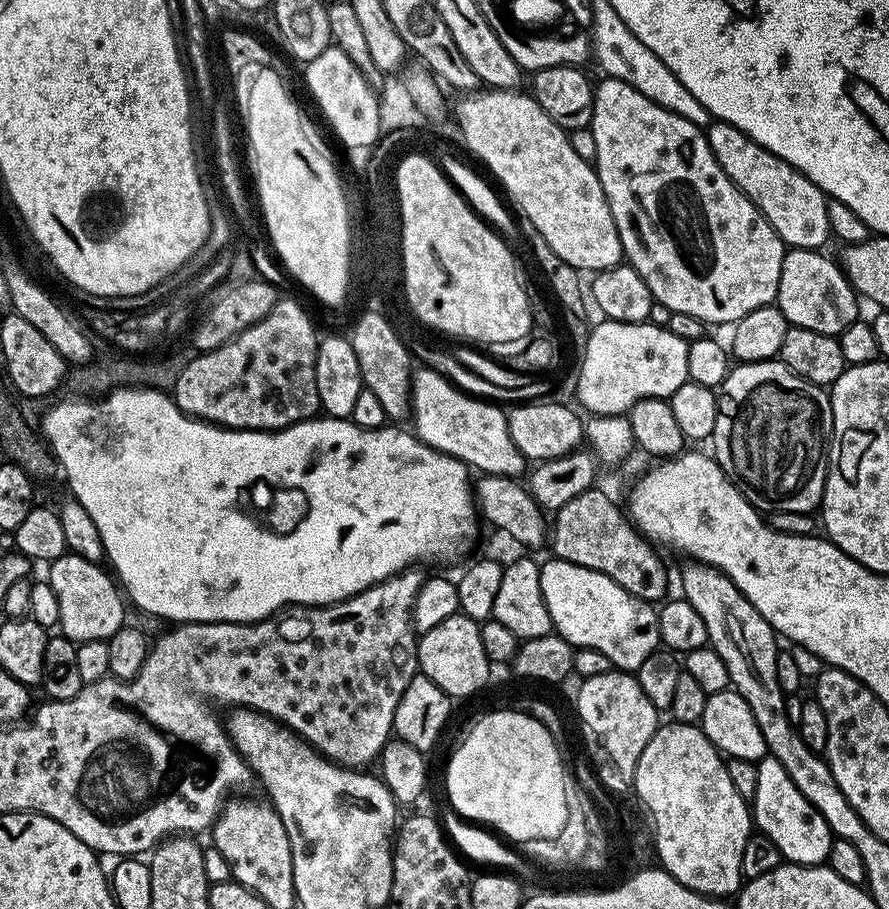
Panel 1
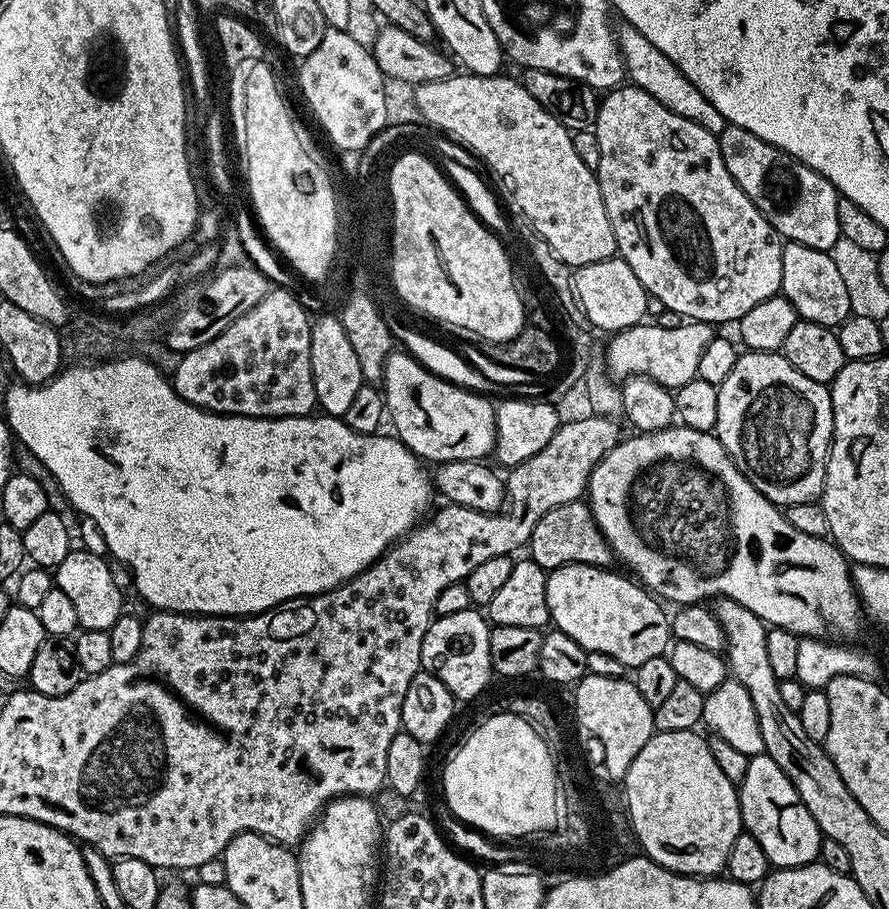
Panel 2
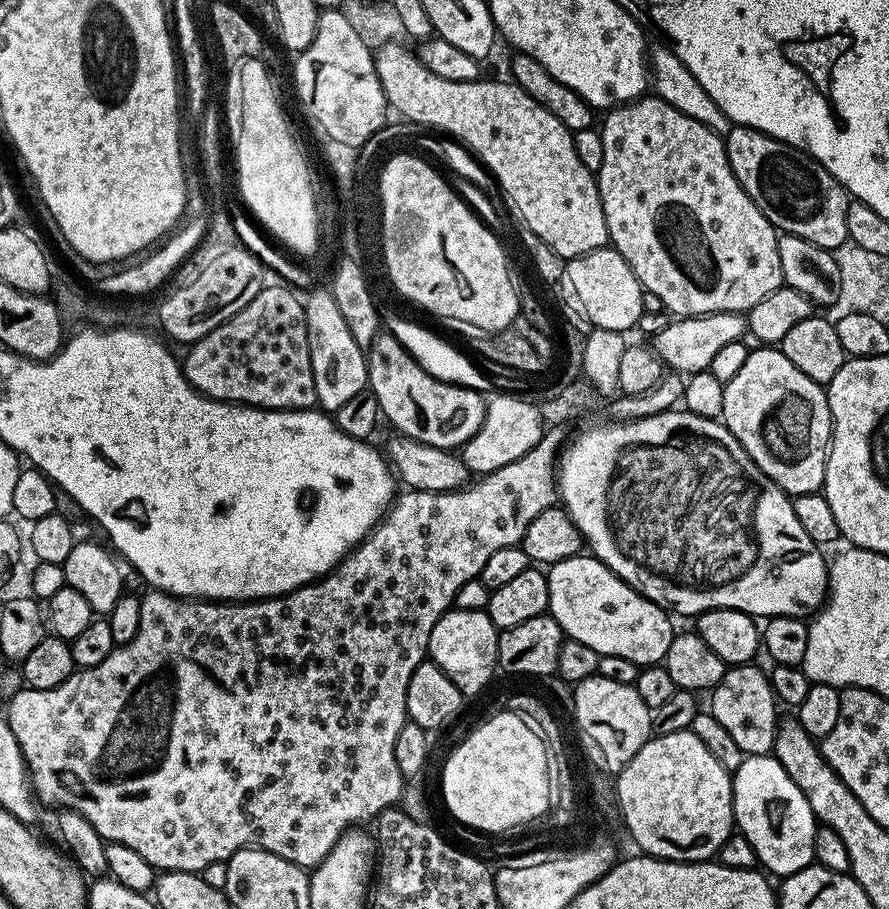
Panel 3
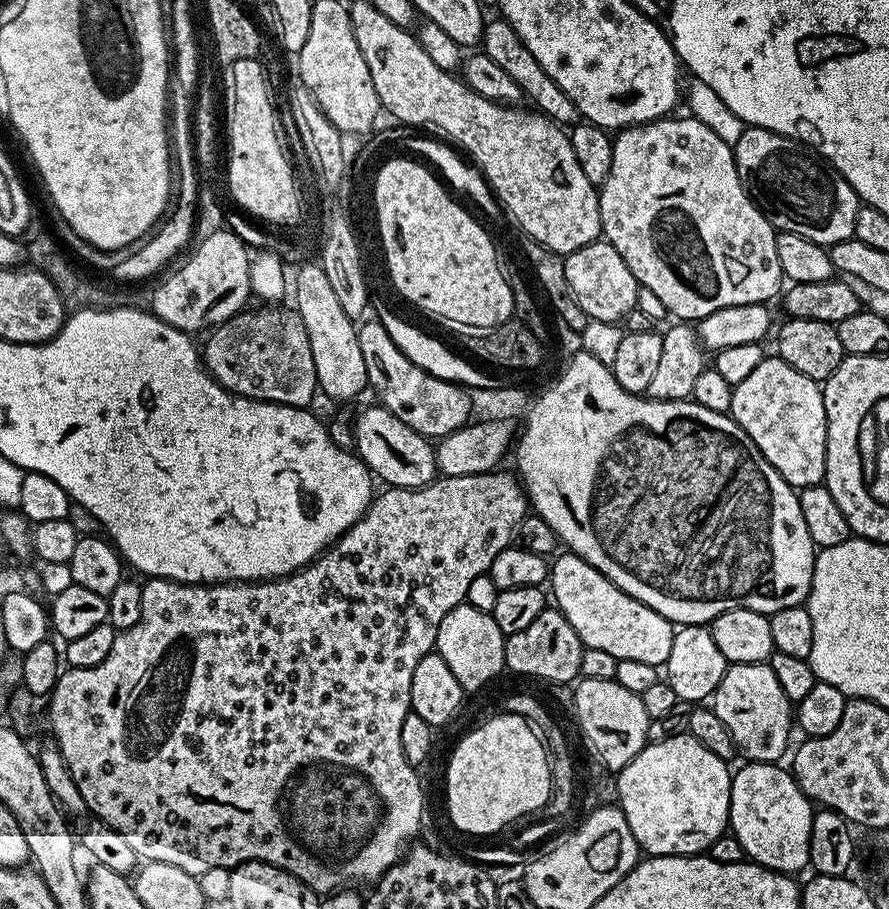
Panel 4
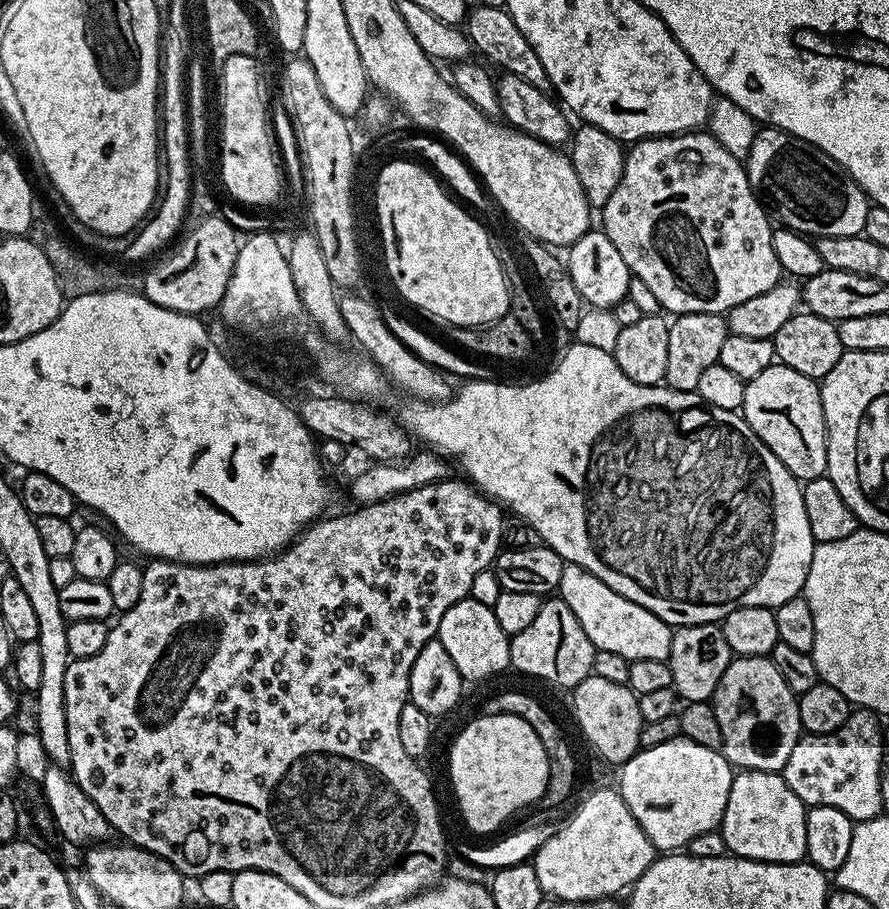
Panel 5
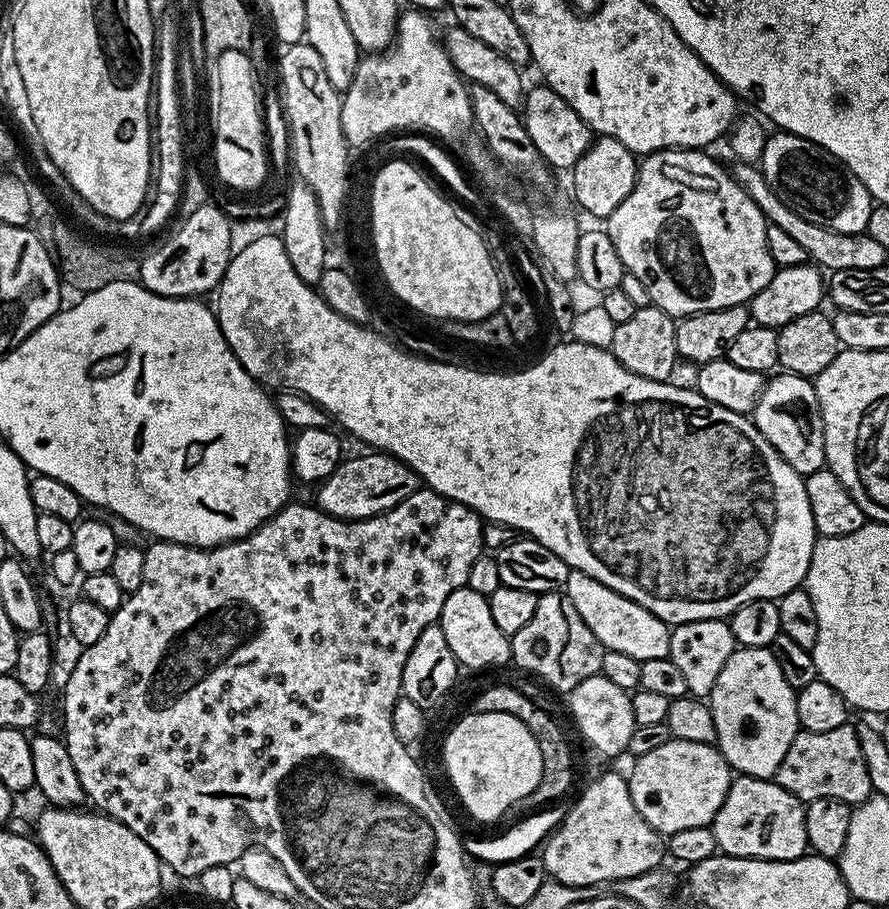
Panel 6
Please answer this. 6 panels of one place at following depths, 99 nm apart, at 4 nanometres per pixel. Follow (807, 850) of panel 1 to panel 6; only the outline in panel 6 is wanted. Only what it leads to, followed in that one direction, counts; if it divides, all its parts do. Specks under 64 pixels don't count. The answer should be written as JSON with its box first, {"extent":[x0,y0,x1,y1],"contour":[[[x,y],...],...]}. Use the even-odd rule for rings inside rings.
{"extent":[710,775,808,860],"contour":[[[737,775],[710,825],[717,849],[726,856],[750,856],[753,860],[797,860],[805,855],[808,848],[804,809],[801,800],[776,783],[775,779],[760,780],[757,776]]]}

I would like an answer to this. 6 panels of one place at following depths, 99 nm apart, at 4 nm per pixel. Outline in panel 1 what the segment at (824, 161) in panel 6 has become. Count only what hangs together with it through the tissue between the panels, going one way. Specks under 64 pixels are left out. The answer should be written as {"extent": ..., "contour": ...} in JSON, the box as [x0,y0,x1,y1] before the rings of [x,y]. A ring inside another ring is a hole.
{"extent":[706,120,830,249],"contour":[[[724,120],[709,123],[706,128],[708,145],[724,173],[750,198],[750,202],[770,222],[770,226],[782,237],[789,249],[823,249],[830,240],[826,206],[829,197],[824,195],[806,174],[802,174],[790,162],[775,156],[758,142],[751,140],[742,130]]]}

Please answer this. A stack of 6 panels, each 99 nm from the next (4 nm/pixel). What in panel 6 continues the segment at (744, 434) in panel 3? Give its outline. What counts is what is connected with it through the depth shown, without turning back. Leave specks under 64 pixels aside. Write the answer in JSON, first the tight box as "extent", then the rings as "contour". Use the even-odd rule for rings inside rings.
{"extent":[754,371,826,477],"contour":[[[781,371],[779,375],[773,375],[760,392],[760,398],[754,409],[754,423],[756,429],[766,438],[766,442],[774,446],[778,455],[793,470],[806,477],[826,464],[824,423],[820,417],[816,385],[807,376],[795,376],[794,373],[785,371]]]}

